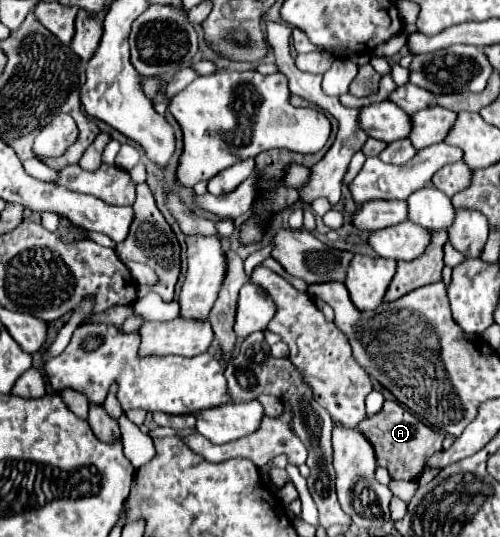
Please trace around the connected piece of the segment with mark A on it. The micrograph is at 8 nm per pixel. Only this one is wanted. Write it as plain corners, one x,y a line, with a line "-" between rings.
386,400
384,408
374,414
364,418
362,424
358,424
358,430
362,430
376,454
378,454
378,466
384,466
390,472
392,480
414,480
420,476
420,472
424,470
428,458
436,452
442,450
442,442
444,442
444,434
434,432
430,426
426,426
422,420
418,420
412,412
408,412
406,408
402,408
396,400

